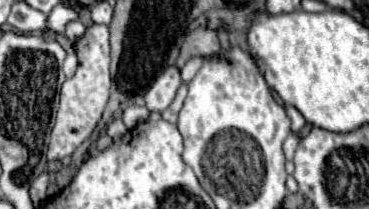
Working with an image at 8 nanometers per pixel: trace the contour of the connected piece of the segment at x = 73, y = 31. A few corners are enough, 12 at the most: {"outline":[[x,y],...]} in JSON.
{"outline":[[79,20],[66,26],[65,35],[75,42],[84,34],[85,26]]}

